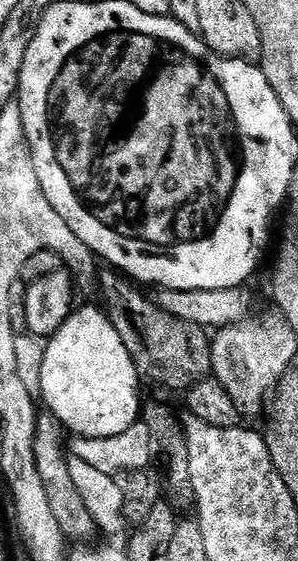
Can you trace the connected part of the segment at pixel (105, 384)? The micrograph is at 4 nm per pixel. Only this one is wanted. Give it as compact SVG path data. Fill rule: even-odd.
M78 307L59 331L48 337L42 366L41 400L66 433L83 438L115 438L115 434L123 434L127 426L138 423L143 407L140 392L143 380L137 374L135 362L131 362L131 354L127 354L127 346L123 346L123 338L119 338L119 330L115 330L106 313L97 308Z

